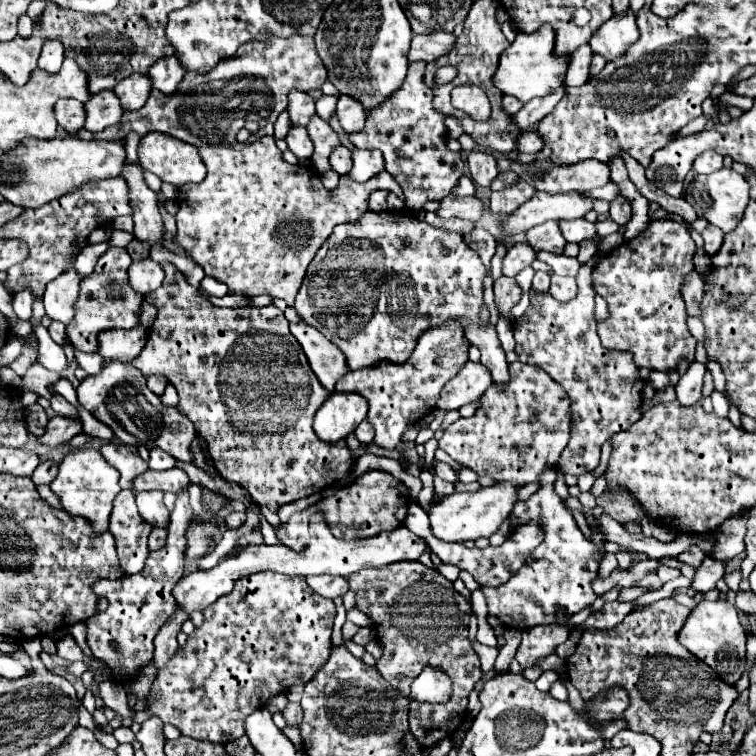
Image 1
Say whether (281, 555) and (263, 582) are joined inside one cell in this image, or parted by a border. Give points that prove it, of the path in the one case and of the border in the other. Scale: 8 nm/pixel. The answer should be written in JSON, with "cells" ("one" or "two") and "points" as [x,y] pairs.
{"cells":"two","points":[[202,612],[210,608],[210,605],[213,605],[220,597],[231,593],[234,581],[254,573],[271,571],[290,577],[302,576],[305,578]]}

